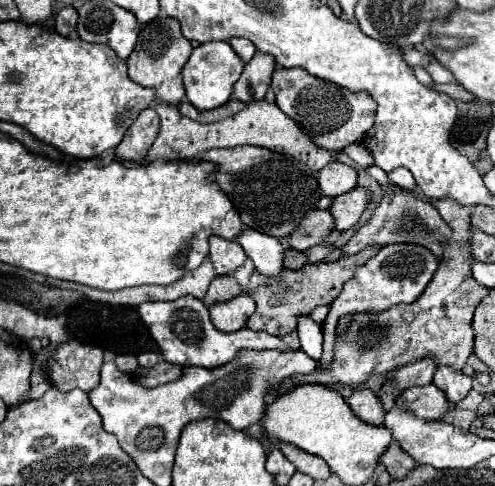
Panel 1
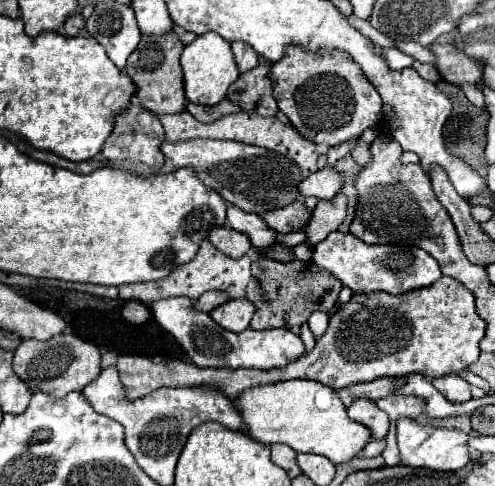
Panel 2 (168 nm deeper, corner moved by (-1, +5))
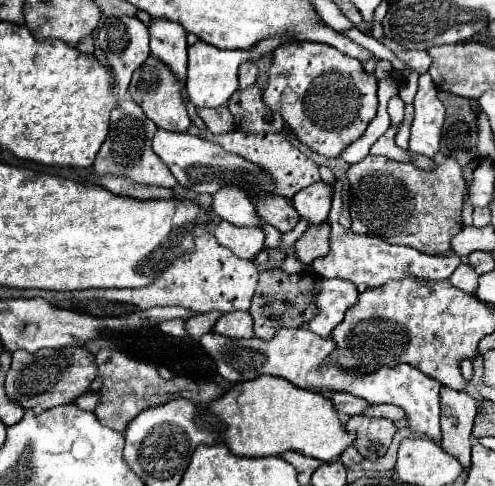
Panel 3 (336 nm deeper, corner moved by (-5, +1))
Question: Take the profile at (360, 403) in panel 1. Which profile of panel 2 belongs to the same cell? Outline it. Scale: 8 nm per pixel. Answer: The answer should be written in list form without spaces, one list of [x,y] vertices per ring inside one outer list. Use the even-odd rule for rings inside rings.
[[[356,399],[348,409],[348,417],[368,427],[372,433],[372,439],[386,437],[388,427],[390,427],[388,415],[382,409],[378,409],[374,401],[368,401],[368,399]]]

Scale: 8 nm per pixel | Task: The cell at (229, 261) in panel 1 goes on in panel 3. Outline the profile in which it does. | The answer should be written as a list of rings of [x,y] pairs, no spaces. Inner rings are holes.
[[[222,221],[214,229],[214,237],[240,259],[254,259],[264,249],[264,229],[260,227],[234,227]]]

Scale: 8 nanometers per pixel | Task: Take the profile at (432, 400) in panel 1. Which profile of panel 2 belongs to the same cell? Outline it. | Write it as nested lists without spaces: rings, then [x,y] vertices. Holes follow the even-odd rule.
[[[388,395],[386,399],[380,399],[380,401],[378,401],[378,407],[390,415],[392,425],[396,423],[398,417],[416,419],[418,415],[424,413],[424,411],[422,411],[422,409],[424,409],[422,399],[412,397],[412,395],[408,395],[408,397],[402,397],[402,395]]]

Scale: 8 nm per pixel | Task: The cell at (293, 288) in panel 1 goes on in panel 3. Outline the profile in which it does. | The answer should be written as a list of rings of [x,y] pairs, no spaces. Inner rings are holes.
[[[270,269],[260,273],[260,281],[252,299],[250,315],[254,319],[254,335],[260,339],[270,339],[278,329],[294,329],[308,325],[308,321],[318,315],[318,307],[314,303],[316,293],[320,293],[322,279],[316,273],[298,273],[288,275],[280,269]]]

